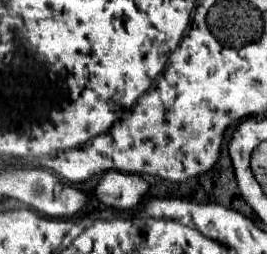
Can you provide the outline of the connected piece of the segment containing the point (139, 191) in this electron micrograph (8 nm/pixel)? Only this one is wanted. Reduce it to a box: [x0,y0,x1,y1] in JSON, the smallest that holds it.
[95,173,149,209]

